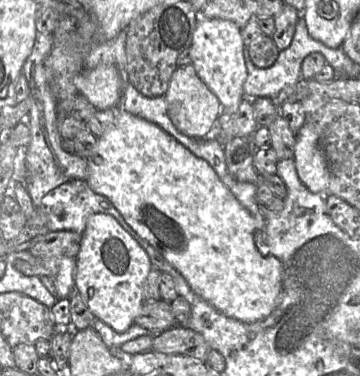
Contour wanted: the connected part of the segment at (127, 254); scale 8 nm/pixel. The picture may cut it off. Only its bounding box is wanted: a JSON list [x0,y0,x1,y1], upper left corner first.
[75,214,153,332]

